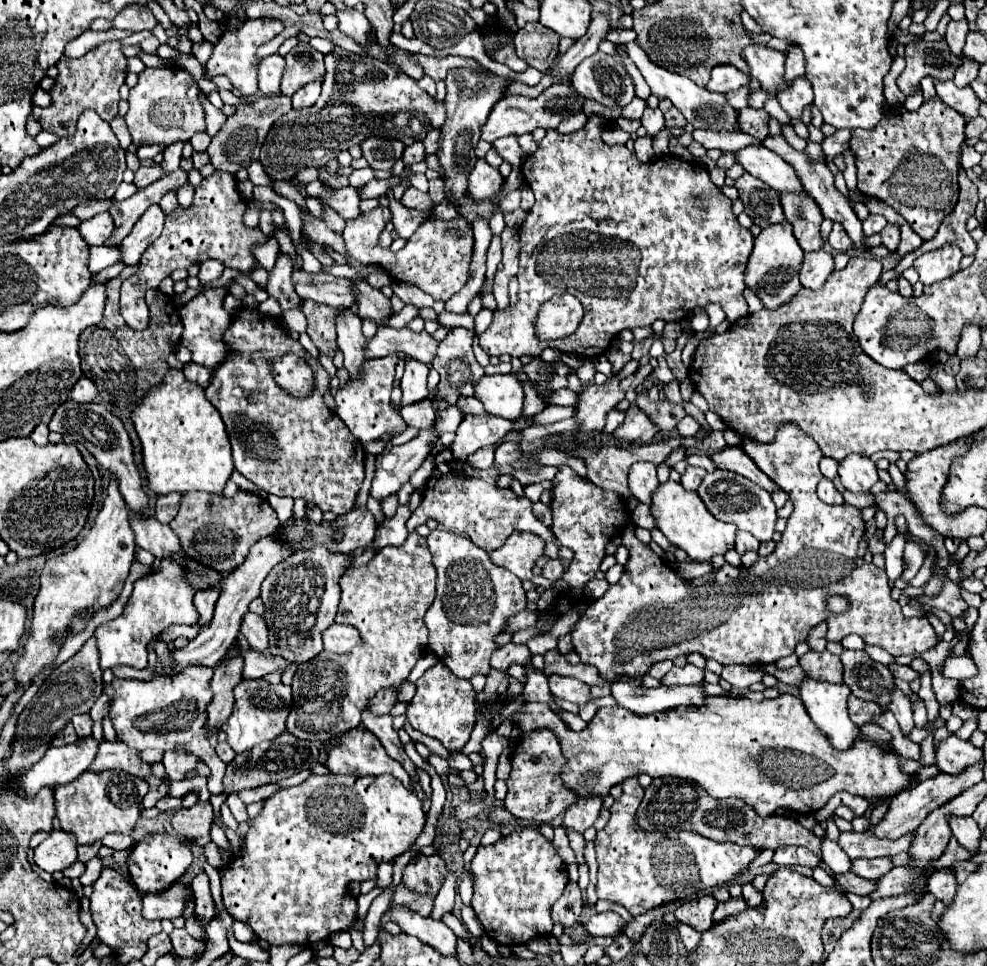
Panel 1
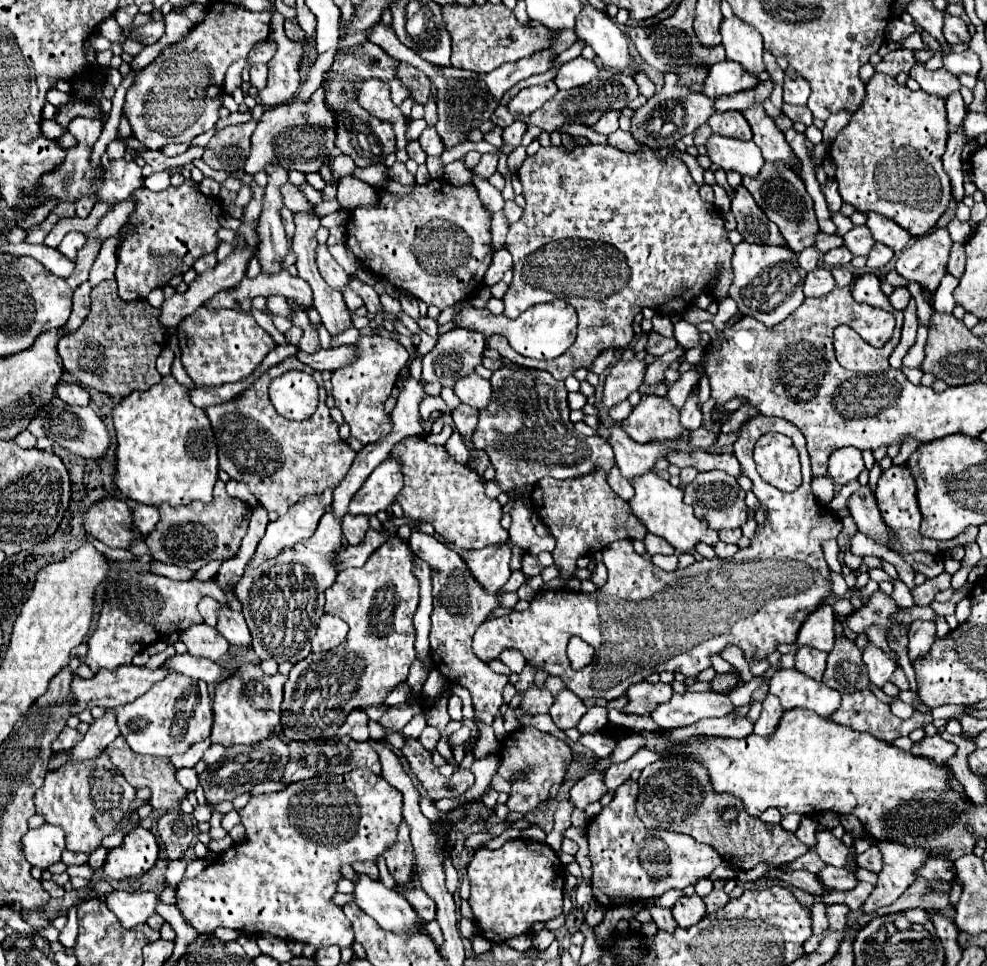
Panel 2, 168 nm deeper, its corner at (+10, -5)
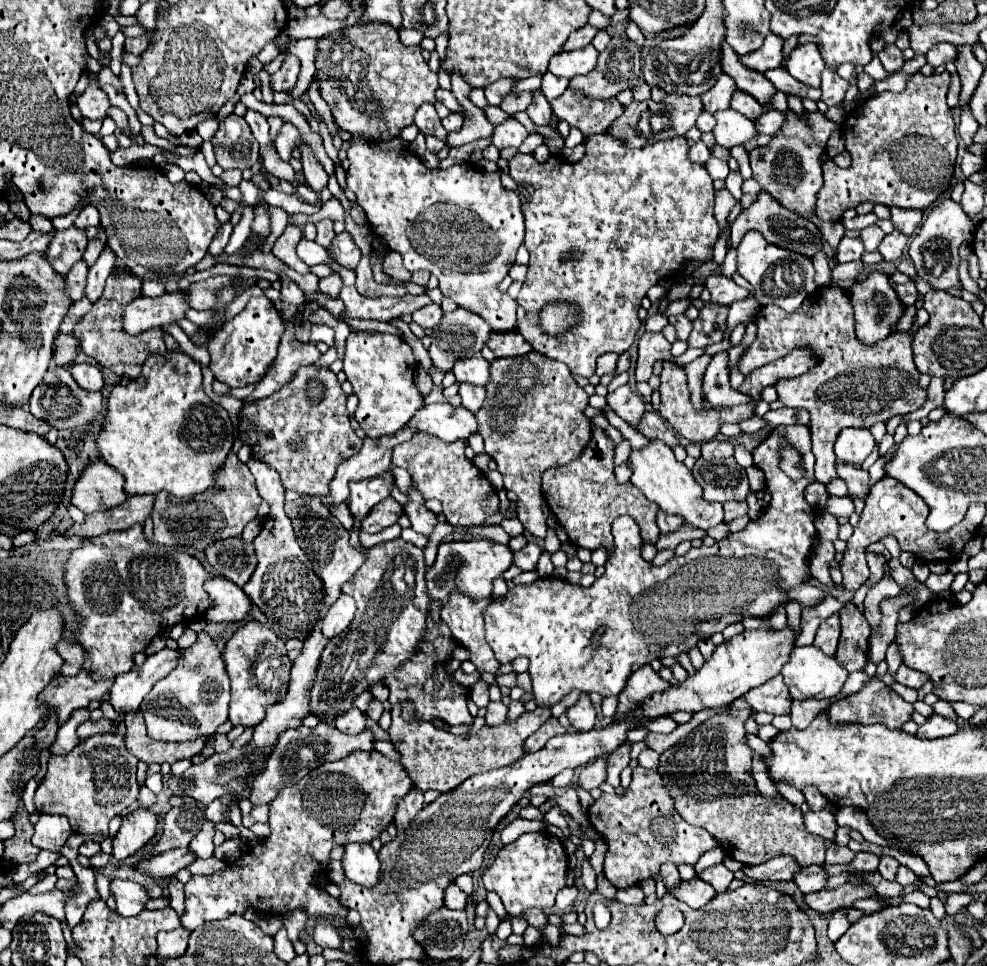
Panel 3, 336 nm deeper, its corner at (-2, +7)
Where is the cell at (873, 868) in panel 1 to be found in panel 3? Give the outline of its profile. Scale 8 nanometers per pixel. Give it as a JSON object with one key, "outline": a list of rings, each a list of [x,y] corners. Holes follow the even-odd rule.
{"outline":[[[807,866],[807,868],[801,868],[793,876],[793,882],[797,884],[797,888],[803,894],[809,894],[809,892],[819,892],[825,886],[827,876],[825,876],[825,872],[823,872],[821,866]]]}

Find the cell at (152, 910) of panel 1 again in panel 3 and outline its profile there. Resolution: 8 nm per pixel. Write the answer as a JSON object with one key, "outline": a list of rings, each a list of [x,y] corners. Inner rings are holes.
{"outline":[[[111,880],[109,890],[117,902],[117,912],[121,916],[137,916],[143,910],[143,904],[149,900],[145,888],[131,880]]]}

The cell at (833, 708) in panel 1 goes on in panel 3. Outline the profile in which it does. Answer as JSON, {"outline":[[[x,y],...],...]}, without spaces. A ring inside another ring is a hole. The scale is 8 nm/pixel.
{"outline":[[[813,644],[797,646],[781,674],[795,700],[833,698],[841,692],[847,680],[847,672],[837,660],[819,652]]]}

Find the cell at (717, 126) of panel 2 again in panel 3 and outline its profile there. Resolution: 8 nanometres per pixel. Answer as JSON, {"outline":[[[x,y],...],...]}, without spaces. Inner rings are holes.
{"outline":[[[735,90],[735,96],[731,98],[731,108],[747,116],[749,120],[757,120],[757,116],[761,114],[759,102],[753,96],[747,96],[747,92],[739,92],[739,90]]]}

